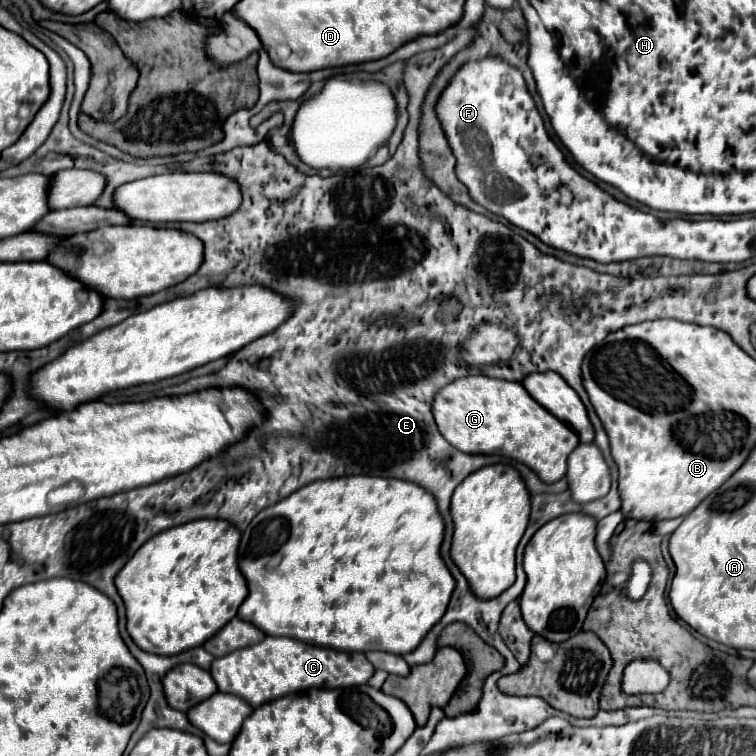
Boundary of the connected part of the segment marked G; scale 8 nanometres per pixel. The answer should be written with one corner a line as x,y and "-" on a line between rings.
484,374
456,378
434,398
432,412
442,436
458,450
470,454
502,454
530,466
542,482
566,476
566,462
580,444
576,432
542,408
522,382
488,378

